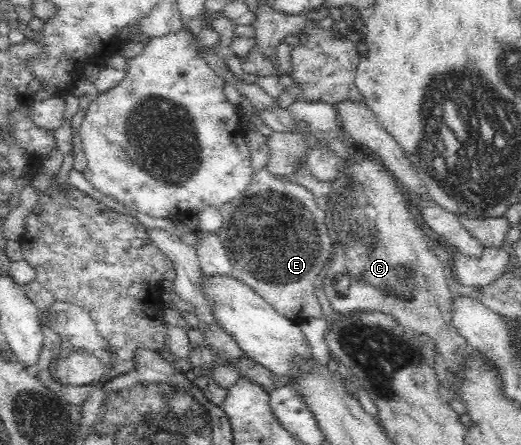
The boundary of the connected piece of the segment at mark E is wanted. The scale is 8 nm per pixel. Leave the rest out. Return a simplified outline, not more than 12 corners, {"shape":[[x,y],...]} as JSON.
{"shape":[[254,173],[220,209],[232,276],[279,315],[323,315],[333,245],[303,186]]}

